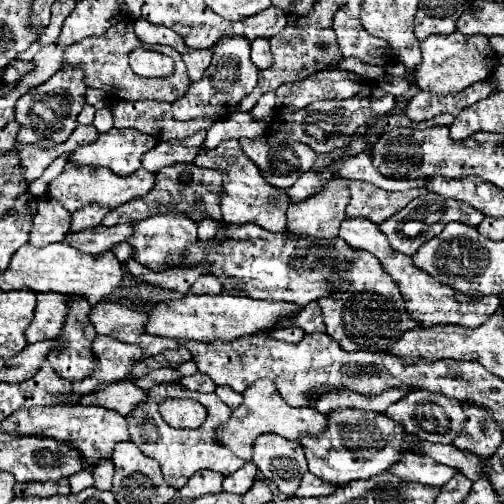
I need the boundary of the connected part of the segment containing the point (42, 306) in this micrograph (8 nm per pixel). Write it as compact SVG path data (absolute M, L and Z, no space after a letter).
M43 292L37 294L37 308L33 322L29 324L25 336L27 342L39 342L39 340L55 340L61 334L61 328L65 324L65 316L69 312L69 294L59 292Z

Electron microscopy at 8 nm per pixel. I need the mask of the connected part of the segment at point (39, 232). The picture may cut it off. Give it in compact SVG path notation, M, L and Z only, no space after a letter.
M45 192L43 202L39 202L37 214L33 218L29 244L47 246L51 242L61 242L69 232L69 224L71 224L71 214L65 212L65 208Z

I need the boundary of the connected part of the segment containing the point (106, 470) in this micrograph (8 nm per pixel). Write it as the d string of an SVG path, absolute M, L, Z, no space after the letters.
M111 460L99 462L93 470L93 480L95 480L93 486L97 490L111 490L111 478L113 478L113 462Z

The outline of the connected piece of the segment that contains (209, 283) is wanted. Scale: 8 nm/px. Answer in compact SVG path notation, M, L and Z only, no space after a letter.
M211 274L199 276L199 280L195 284L191 284L191 288L189 288L189 294L197 294L197 296L199 294L221 294L221 292L223 292L221 282Z

